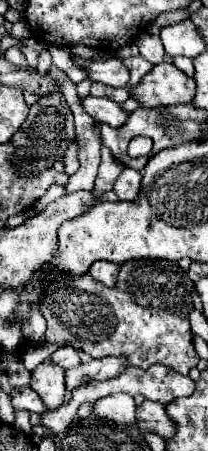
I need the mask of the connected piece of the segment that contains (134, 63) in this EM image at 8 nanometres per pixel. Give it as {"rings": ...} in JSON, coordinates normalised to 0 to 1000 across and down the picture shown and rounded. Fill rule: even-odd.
{"rings":[[[663,124],[663,129],[596,129],[587,137],[606,137],[606,151],[625,155],[615,195],[654,195],[654,186],[731,155],[731,142],[702,137],[683,124]]]}

